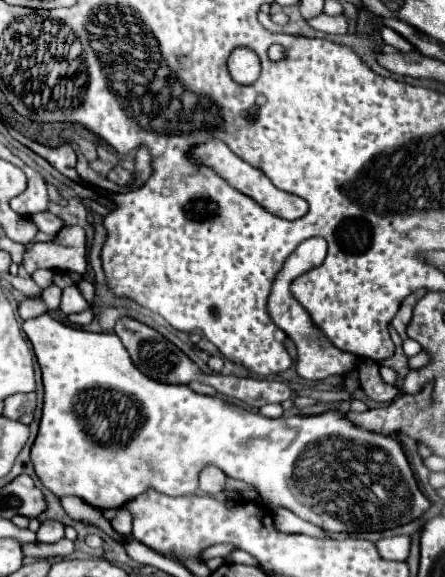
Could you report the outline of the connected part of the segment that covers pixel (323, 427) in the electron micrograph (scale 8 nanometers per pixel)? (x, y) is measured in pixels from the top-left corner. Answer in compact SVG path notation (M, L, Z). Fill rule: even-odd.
M41 314L37 318L25 320L23 322L23 332L27 334L29 342L33 344L33 352L41 366L43 372L43 386L45 386L45 404L43 404L43 418L39 424L39 434L35 438L35 446L31 448L31 462L35 462L35 472L39 480L43 482L45 488L49 488L55 496L65 496L65 494L75 494L93 508L107 510L107 508L121 508L135 496L155 490L163 492L167 496L185 496L185 494L195 494L199 488L199 474L205 466L215 466L225 472L225 476L243 480L249 486L255 486L269 506L281 506L297 514L299 518L327 530L327 532L381 532L389 528L397 528L403 524L409 524L417 518L421 518L429 510L429 500L421 494L415 476L409 468L409 462L403 454L401 444L397 442L395 436L379 436L371 432L363 432L363 428L355 428L343 414L339 412L325 412L321 416L281 416L281 418L265 418L253 410L245 410L241 406L235 406L231 402L225 402L217 396L203 396L193 392L189 386L179 386L179 384L161 384L157 380L151 380L143 372L135 368L135 364L129 358L129 352L121 344L117 334L97 334L97 332L87 332L81 328L65 326L57 320L53 320L49 314ZM131 426L139 426L131 434Z

